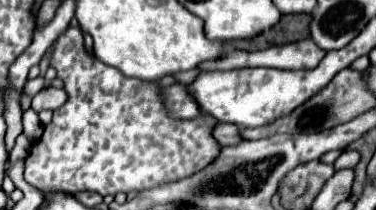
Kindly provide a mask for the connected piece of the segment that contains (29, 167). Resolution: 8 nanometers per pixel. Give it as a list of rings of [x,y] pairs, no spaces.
[[[70,27],[58,37],[50,65],[56,67],[58,77],[64,81],[64,91],[68,99],[66,105],[54,111],[54,117],[44,127],[42,137],[36,143],[32,143],[28,151],[28,157],[24,161],[24,179],[30,185],[48,193],[140,193],[186,179],[196,171],[208,167],[220,155],[222,145],[212,135],[218,121],[212,115],[202,113],[194,119],[170,117],[162,87],[154,81],[148,83],[142,79],[128,79],[116,67],[106,67],[104,63],[100,63],[100,59],[96,59],[94,53],[84,49],[80,27]]]

